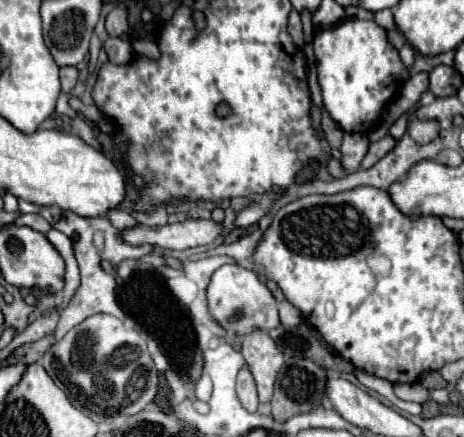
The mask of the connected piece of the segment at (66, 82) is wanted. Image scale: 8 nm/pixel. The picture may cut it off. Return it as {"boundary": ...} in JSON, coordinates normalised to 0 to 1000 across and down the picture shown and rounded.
{"boundary":[[[131,165],[131,206],[149,215],[166,192],[166,178],[170,178],[170,165]]]}

